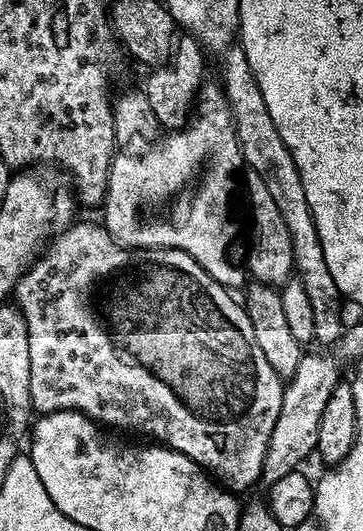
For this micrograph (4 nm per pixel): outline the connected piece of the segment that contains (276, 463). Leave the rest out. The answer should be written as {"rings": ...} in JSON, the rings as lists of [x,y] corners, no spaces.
{"rings":[[[308,351],[301,358],[301,366],[297,366],[297,374],[286,381],[281,402],[281,414],[277,414],[277,426],[273,426],[273,434],[269,438],[269,446],[265,452],[263,474],[264,485],[275,484],[285,474],[302,469],[303,463],[313,456],[317,446],[317,426],[321,426],[321,410],[329,403],[329,394],[333,394],[336,384],[340,383],[339,364],[330,356],[330,351]]]}

